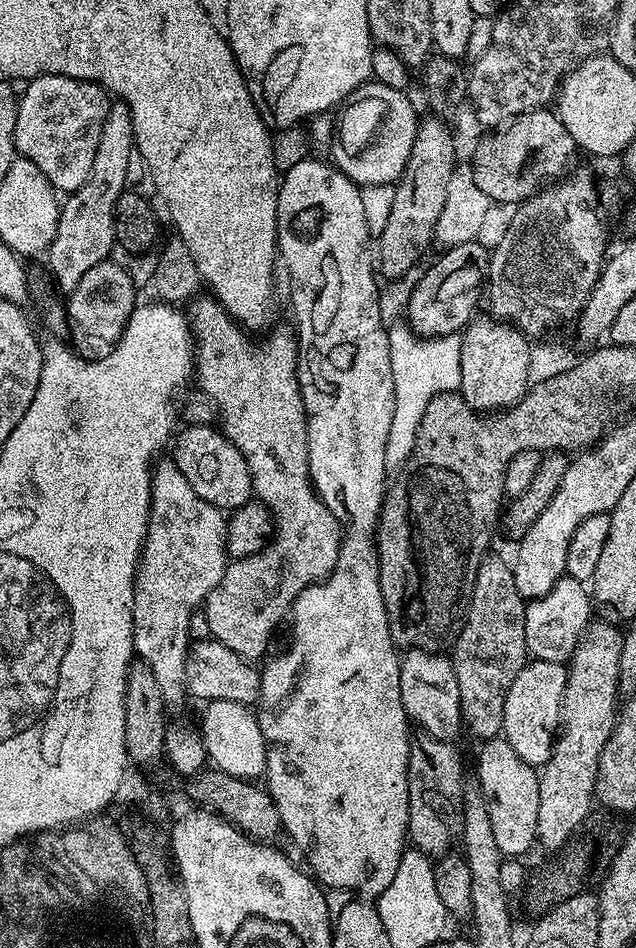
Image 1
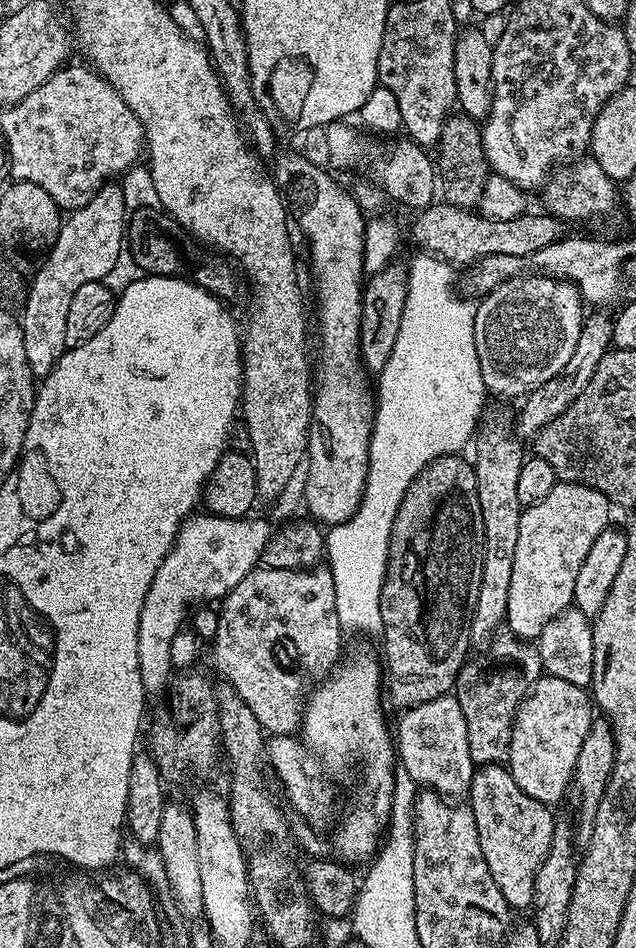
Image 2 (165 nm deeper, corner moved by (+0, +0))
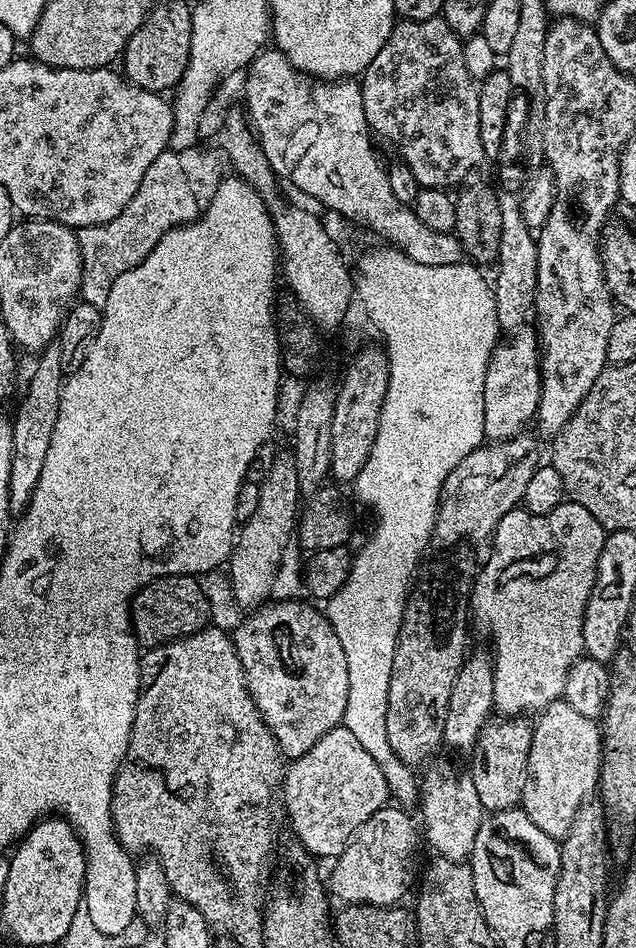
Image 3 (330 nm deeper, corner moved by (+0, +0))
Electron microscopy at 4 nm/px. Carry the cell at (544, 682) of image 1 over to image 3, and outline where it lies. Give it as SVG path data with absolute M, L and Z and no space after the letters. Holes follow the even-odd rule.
M562 698L546 706L543 712L535 717L532 724L532 741L524 774L524 813L538 826L538 830L550 834L557 842L563 840L570 830L570 822L574 822L574 814L578 814L578 806L589 799L597 791L600 783L600 759L604 753L602 728L597 721L586 718L586 714L578 714L574 706L570 706Z

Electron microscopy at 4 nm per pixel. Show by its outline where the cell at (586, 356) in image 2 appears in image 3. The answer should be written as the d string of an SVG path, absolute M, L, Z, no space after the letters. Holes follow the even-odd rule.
M521 434L509 440L485 442L466 454L446 478L440 491L440 504L436 508L437 541L456 546L459 540L487 541L495 532L498 522L511 508L517 507L526 494L530 474L538 467L535 435Z

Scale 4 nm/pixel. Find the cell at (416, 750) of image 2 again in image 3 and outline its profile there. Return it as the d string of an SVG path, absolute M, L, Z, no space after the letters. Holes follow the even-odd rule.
M436 758L423 769L419 781L420 798L418 813L424 819L422 836L430 847L436 851L437 857L445 860L467 861L474 850L474 834L478 834L478 826L482 826L485 818L482 802L478 802L478 790L474 790L471 775L459 772L448 760Z

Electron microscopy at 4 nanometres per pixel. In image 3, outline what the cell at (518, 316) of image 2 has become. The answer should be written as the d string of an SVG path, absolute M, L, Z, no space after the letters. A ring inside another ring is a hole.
M525 326L509 340L512 340L509 344L497 343L486 370L484 435L492 442L521 435L527 429L524 427L533 423L540 401L540 341L537 333Z

